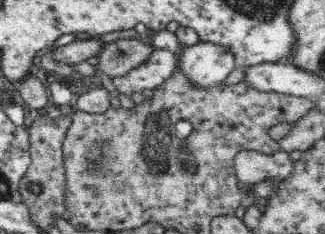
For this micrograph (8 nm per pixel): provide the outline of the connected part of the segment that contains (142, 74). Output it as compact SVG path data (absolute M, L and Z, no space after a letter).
M156 50L152 59L131 69L126 76L112 78L114 87L122 94L131 97L134 92L142 92L144 88L160 85L174 69L175 55L172 51Z

